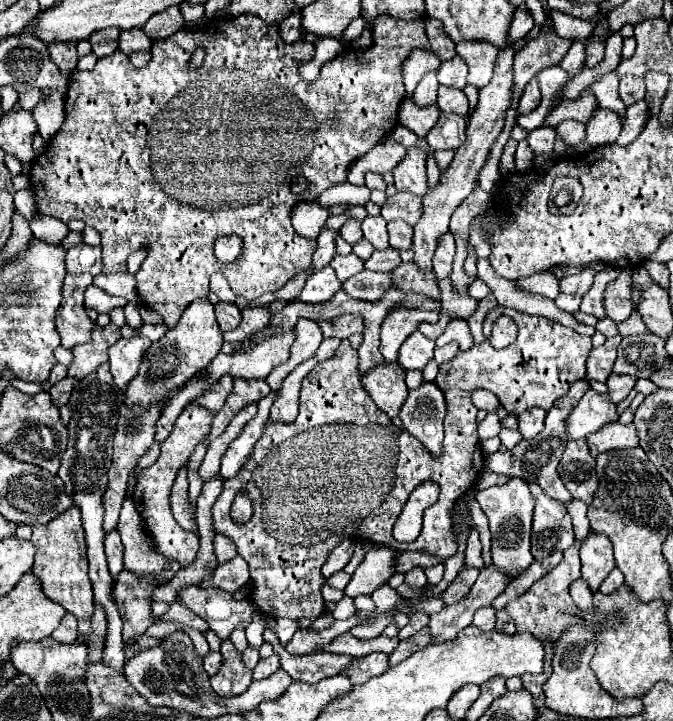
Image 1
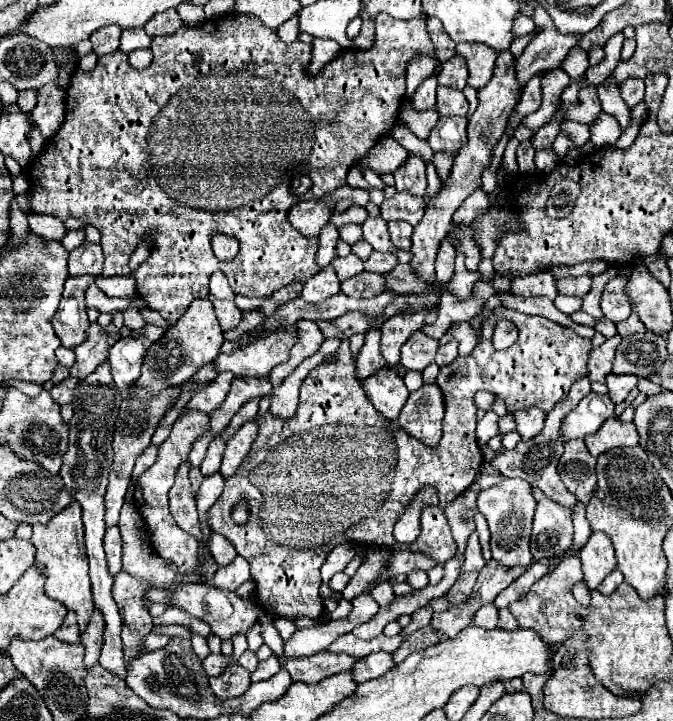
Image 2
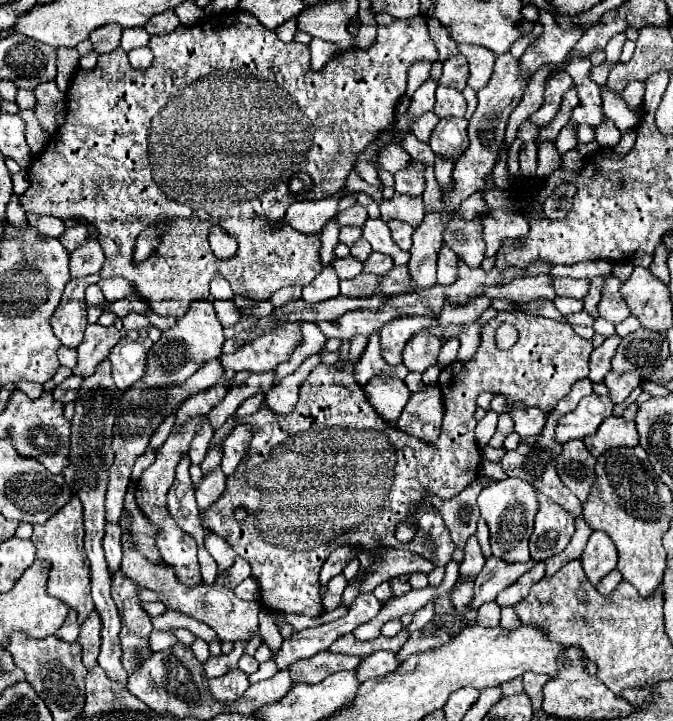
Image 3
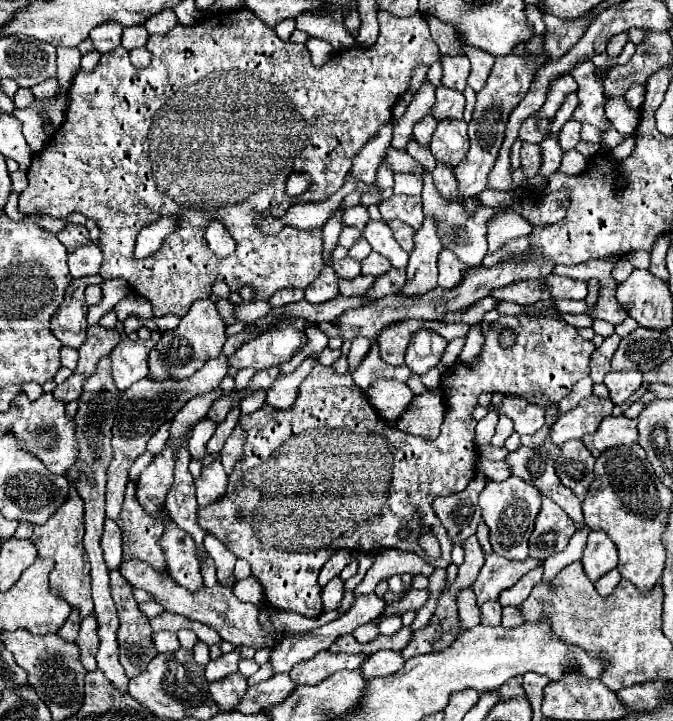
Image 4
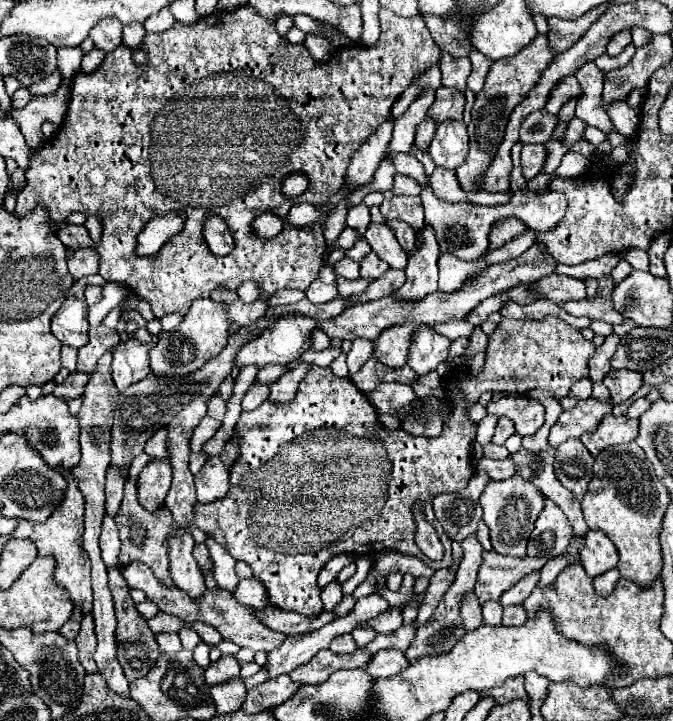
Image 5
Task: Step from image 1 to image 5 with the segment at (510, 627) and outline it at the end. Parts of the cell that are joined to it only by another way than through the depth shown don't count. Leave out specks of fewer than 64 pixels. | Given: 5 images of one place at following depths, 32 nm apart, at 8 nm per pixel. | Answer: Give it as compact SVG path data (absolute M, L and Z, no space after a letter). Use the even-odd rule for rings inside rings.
M506 606L504 608L504 616L502 616L504 626L520 626L524 620L526 620L526 612L522 606Z

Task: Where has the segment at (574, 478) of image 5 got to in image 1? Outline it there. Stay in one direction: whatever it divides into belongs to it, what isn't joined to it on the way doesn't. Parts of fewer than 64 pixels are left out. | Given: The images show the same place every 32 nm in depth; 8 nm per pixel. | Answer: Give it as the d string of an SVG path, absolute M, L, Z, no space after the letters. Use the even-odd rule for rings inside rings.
M584 438L570 440L558 464L558 474L564 486L570 490L574 498L584 500L586 504L592 502L592 496L598 488L594 466L596 466L596 460L590 456L590 450Z

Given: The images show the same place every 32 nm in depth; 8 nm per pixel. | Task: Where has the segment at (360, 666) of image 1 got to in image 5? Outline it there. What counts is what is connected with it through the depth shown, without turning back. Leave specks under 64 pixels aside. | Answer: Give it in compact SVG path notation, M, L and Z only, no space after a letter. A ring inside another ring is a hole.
M380 650L372 656L372 660L366 664L364 670L368 670L368 674L372 678L384 678L384 676L398 674L406 666L408 666L408 660L404 658L402 652L398 652L398 650Z

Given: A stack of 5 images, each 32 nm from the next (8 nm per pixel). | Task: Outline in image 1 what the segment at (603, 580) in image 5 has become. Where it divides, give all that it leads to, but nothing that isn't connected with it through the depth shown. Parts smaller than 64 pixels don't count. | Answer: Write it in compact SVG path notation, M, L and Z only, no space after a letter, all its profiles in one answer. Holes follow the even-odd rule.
M614 568L614 570L608 574L608 578L602 582L600 592L602 592L602 594L612 594L612 592L616 592L622 584L624 584L624 574L622 574L618 568Z

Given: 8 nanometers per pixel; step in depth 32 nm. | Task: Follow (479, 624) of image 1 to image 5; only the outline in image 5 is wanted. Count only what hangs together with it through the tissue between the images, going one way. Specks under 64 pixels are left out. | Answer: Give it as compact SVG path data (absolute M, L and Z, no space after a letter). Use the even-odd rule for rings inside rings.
M486 602L482 606L482 618L484 618L484 624L490 624L490 626L500 624L500 620L502 620L502 604L500 602Z

